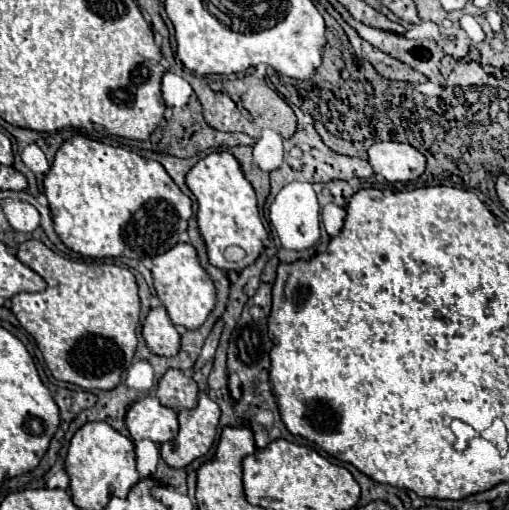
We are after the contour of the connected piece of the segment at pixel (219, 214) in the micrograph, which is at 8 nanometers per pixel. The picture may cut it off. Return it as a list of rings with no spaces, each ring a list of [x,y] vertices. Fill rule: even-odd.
[[[228,150],[212,152],[206,158],[202,158],[188,172],[186,184],[198,200],[198,214],[196,214],[198,228],[206,242],[210,264],[214,264],[216,268],[222,268],[226,272],[242,270],[242,268],[254,264],[264,248],[264,240],[268,238],[268,232],[260,218],[256,192],[254,192],[252,184],[244,178],[240,162]],[[234,244],[246,250],[246,258],[240,262],[230,262],[224,258],[224,250]]]

